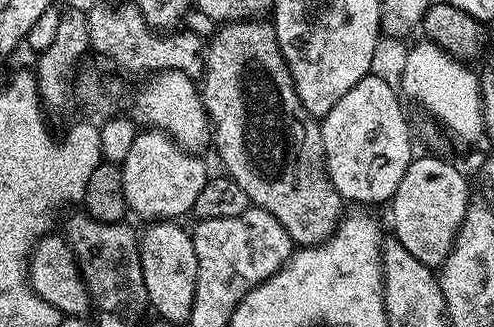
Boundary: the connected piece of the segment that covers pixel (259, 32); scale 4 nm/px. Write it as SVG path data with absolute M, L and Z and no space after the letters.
M260 17L228 21L221 26L224 27L221 31L219 28L211 36L210 42L212 44L208 47L208 57L206 56L206 62L202 68L204 83L201 82L199 84L200 93L204 100L204 107L207 109L211 122L214 124L214 147L220 150L220 157L224 161L223 170L231 175L234 181L238 181L238 185L242 185L242 189L246 189L246 197L249 204L261 207L263 211L268 211L282 224L288 236L292 238L293 244L300 247L315 247L317 243L325 243L334 234L337 227L340 226L342 200L338 189L334 189L334 185L328 176L328 166L324 160L324 138L320 132L321 124L313 119L310 112L302 105L292 80L292 74L282 57L282 49L276 40L276 28L271 22L263 23L264 21Z

